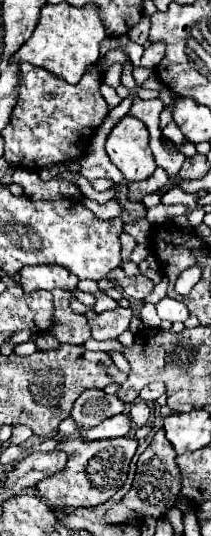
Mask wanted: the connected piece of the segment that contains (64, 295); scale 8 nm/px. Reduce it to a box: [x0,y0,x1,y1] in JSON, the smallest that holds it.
[52,290,88,344]

